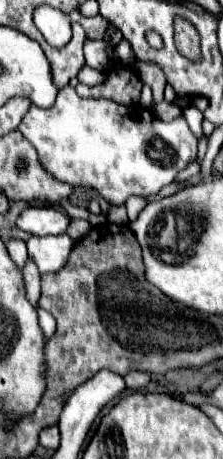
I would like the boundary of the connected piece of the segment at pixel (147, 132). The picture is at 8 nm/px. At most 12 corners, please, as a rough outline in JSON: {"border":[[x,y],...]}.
{"border":[[81,98],[19,132],[107,202],[157,194],[197,156],[183,116]]}

